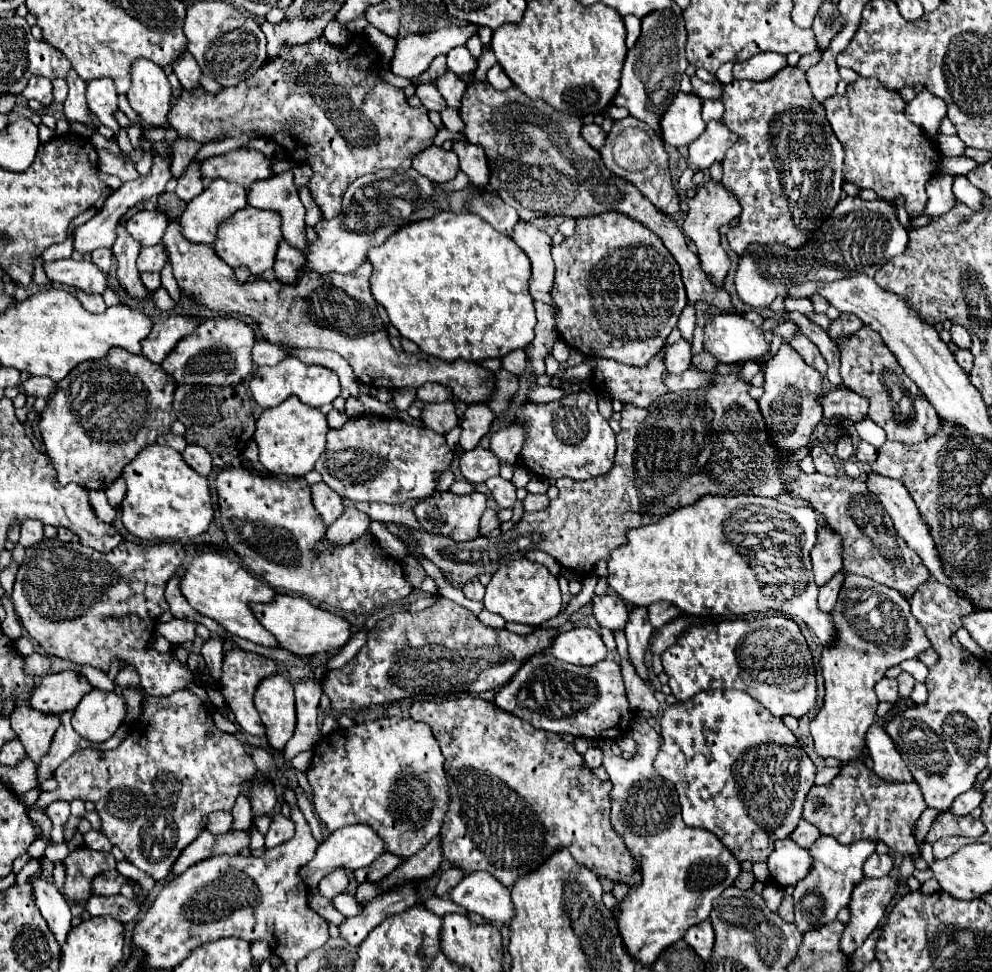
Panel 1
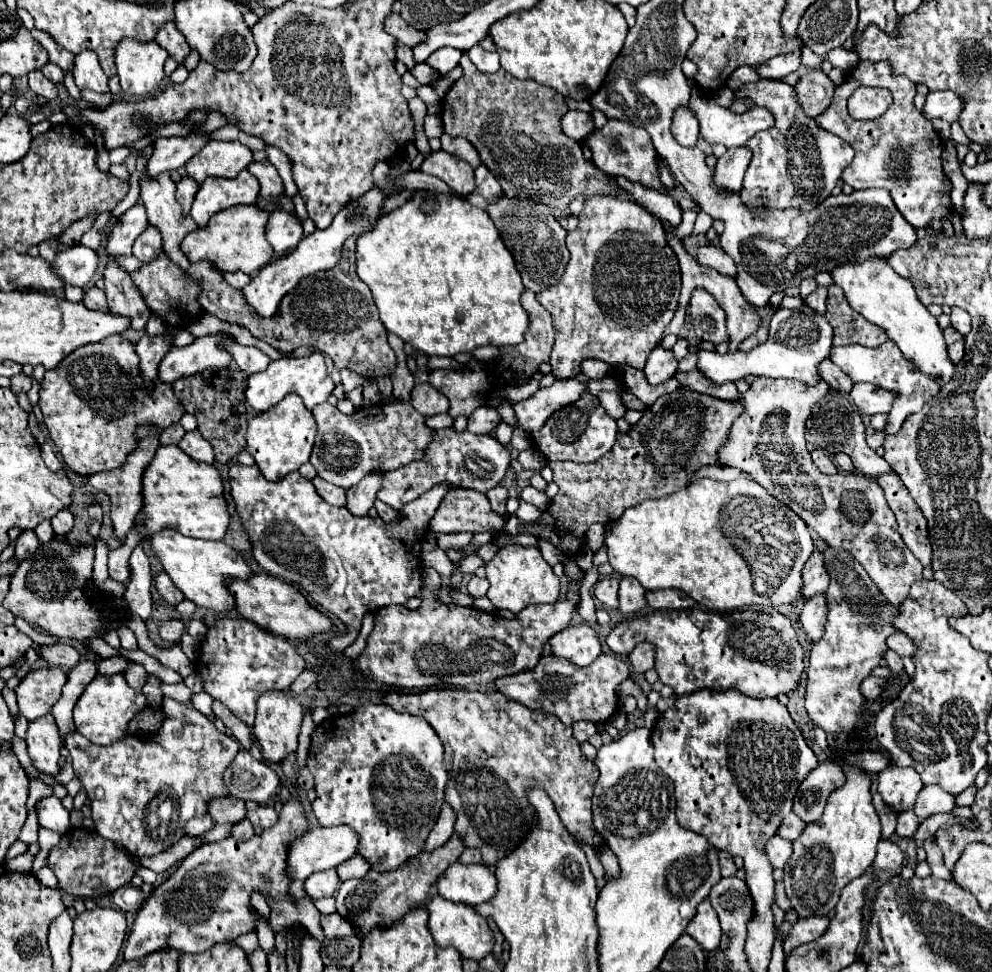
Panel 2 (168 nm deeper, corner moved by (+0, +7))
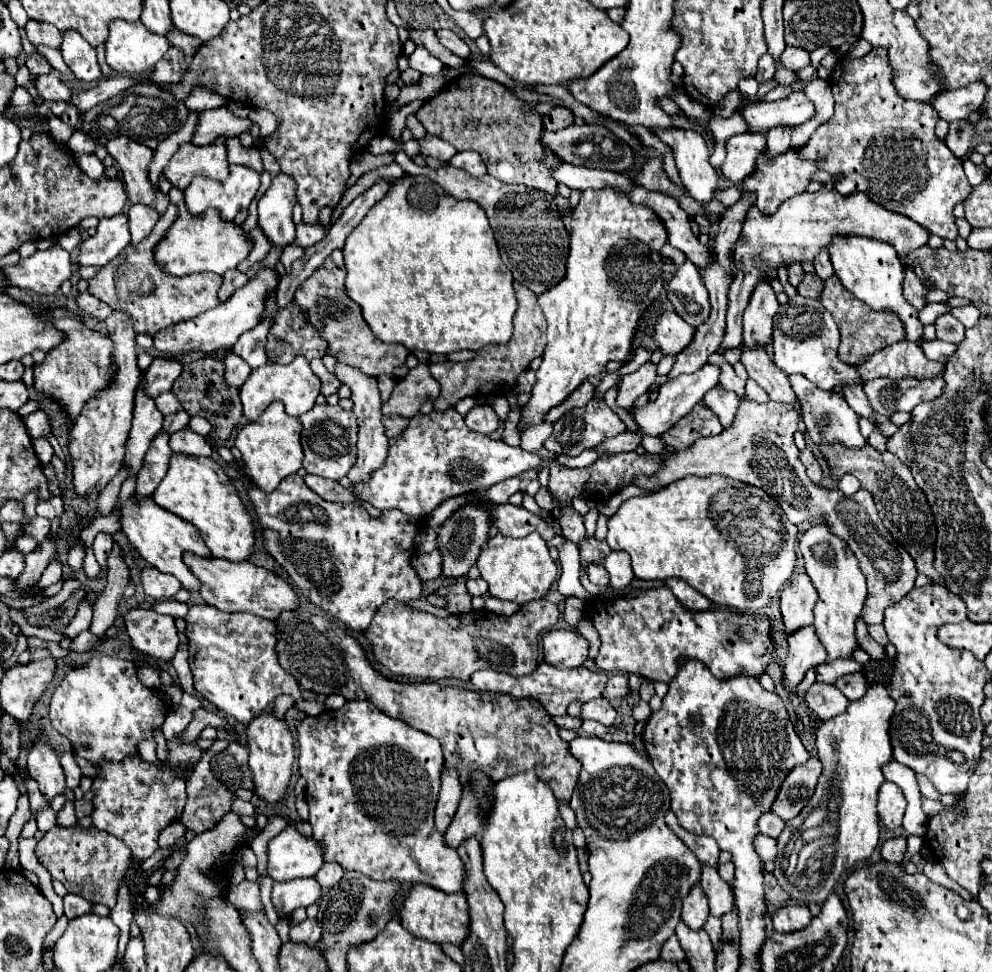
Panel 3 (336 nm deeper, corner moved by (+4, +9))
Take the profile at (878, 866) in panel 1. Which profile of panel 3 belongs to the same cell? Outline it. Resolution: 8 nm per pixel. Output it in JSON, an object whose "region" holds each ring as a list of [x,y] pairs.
{"region":[[[893,837],[889,841],[883,843],[881,847],[881,857],[889,863],[901,863],[903,857],[905,857],[905,851],[907,851],[907,837]]]}

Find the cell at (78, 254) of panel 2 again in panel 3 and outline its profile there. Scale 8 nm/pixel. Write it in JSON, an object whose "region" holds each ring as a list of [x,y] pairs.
{"region":[[[51,245],[47,251],[37,251],[35,255],[21,259],[17,265],[3,267],[7,285],[31,289],[43,295],[55,293],[71,273],[71,257],[59,245]]]}

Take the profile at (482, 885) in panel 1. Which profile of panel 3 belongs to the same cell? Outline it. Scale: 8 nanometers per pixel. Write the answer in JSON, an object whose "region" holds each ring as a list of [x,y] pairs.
{"region":[[[357,699],[345,701],[345,705],[337,711],[327,709],[317,717],[303,717],[301,721],[297,721],[295,729],[297,729],[297,739],[299,739],[299,757],[297,757],[299,773],[307,781],[305,801],[309,805],[309,823],[313,827],[313,837],[323,845],[323,859],[327,863],[339,863],[343,867],[343,871],[359,871],[359,873],[363,873],[371,879],[379,879],[379,881],[425,883],[425,885],[443,889],[445,893],[463,893],[463,879],[465,879],[463,861],[459,859],[457,851],[445,843],[445,837],[435,829],[435,821],[433,821],[433,811],[435,811],[439,785],[441,785],[439,775],[441,775],[441,767],[443,767],[443,751],[435,737],[431,737],[419,729],[413,729],[411,725],[407,725],[399,719],[385,715],[371,701],[357,701]]]}

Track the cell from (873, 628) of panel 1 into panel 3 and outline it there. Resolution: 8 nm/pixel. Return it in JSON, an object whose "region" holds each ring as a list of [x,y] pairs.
{"region":[[[817,523],[817,525],[811,525],[799,539],[799,551],[803,553],[803,559],[805,559],[805,573],[811,577],[815,589],[817,589],[817,605],[815,605],[815,629],[817,629],[817,635],[821,639],[821,643],[825,645],[827,649],[827,663],[833,661],[833,659],[849,659],[851,653],[857,649],[857,637],[855,637],[855,621],[861,617],[861,609],[863,609],[863,603],[865,603],[865,597],[867,597],[867,589],[865,589],[865,577],[859,569],[859,563],[857,563],[857,557],[851,553],[851,549],[847,549],[847,543],[839,537],[835,537],[829,529],[827,529],[827,523]]]}

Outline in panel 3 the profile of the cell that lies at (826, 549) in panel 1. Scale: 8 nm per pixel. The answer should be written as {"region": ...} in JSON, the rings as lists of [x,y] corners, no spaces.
{"region":[[[807,573],[795,575],[787,583],[787,589],[781,591],[781,615],[783,615],[785,635],[791,635],[801,627],[813,625],[815,601],[817,601],[817,593]]]}

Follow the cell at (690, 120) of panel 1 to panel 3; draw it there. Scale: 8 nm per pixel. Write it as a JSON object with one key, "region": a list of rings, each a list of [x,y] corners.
{"region":[[[654,128],[653,132],[665,143],[673,149],[673,155],[675,155],[675,167],[679,171],[679,177],[683,181],[683,187],[689,191],[689,195],[705,205],[709,203],[715,193],[719,191],[719,179],[721,175],[717,173],[717,169],[709,163],[709,147],[707,147],[707,141],[701,133],[697,133],[695,129],[660,129]]]}

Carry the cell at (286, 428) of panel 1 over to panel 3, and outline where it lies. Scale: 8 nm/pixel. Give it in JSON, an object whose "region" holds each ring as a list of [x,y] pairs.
{"region":[[[271,403],[263,415],[245,425],[237,435],[237,449],[243,455],[245,475],[249,481],[259,487],[265,493],[275,491],[275,487],[281,483],[283,477],[293,475],[301,469],[303,461],[303,449],[301,449],[301,423],[299,419],[285,413],[285,407],[281,403]]]}

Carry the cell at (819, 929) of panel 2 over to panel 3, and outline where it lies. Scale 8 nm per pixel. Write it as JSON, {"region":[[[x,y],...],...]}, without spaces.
{"region":[[[785,905],[773,913],[773,925],[779,933],[793,933],[811,923],[811,913],[805,905]]]}

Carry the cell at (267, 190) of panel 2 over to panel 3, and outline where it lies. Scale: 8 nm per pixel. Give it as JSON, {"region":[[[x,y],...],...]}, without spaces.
{"region":[[[239,137],[227,139],[227,161],[235,163],[235,165],[247,165],[247,167],[255,169],[257,173],[263,171],[259,151],[255,147],[243,147]]]}

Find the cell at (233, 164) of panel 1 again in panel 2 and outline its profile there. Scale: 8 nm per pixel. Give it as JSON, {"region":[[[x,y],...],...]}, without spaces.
{"region":[[[209,141],[191,161],[187,161],[187,175],[199,185],[207,177],[235,179],[239,171],[253,163],[253,151],[239,141]]]}

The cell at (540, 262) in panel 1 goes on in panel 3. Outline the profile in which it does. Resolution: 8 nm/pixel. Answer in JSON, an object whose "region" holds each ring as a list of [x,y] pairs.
{"region":[[[403,140],[398,142],[396,162],[410,175],[427,175],[429,179],[437,181],[449,195],[457,199],[475,201],[489,217],[491,229],[495,233],[501,259],[507,269],[513,273],[513,279],[527,285],[537,295],[555,287],[567,271],[567,253],[569,253],[569,233],[561,221],[557,211],[555,197],[543,193],[539,189],[527,189],[523,185],[505,185],[491,175],[471,177],[467,171],[455,169],[451,165],[431,169],[415,164],[402,149]]]}

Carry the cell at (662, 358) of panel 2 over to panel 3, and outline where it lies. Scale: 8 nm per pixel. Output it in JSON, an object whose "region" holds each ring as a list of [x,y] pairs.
{"region":[[[643,363],[637,371],[629,373],[629,375],[623,375],[619,385],[617,385],[617,407],[621,409],[631,409],[635,399],[643,393],[649,391],[649,387],[655,383],[655,377],[657,377],[657,365],[653,363]]]}

